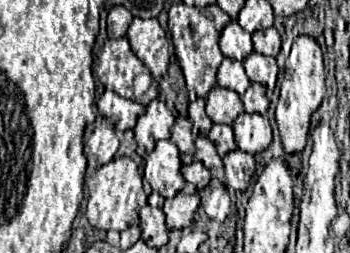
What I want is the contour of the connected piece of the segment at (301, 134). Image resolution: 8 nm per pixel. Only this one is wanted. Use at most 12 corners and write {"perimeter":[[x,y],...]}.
{"perimeter":[[298,36],[286,62],[276,124],[302,152],[326,94],[318,42]]}

